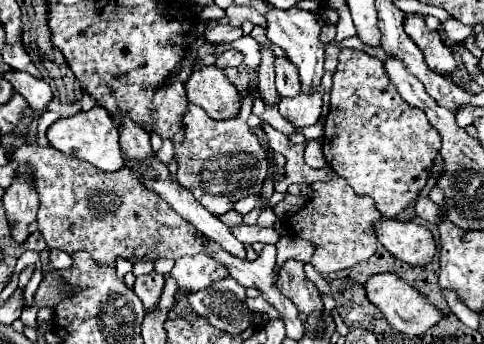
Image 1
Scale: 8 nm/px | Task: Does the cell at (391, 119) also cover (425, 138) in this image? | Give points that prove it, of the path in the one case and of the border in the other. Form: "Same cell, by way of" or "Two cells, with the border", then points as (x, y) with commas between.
Same cell, by way of (402, 125), (412, 121)

